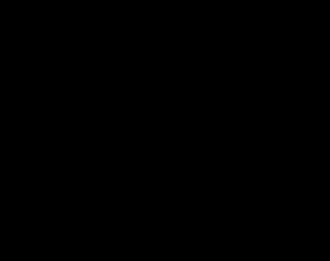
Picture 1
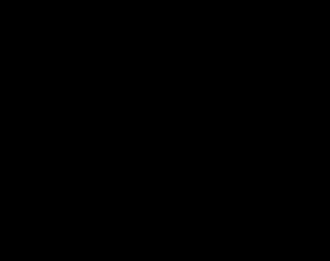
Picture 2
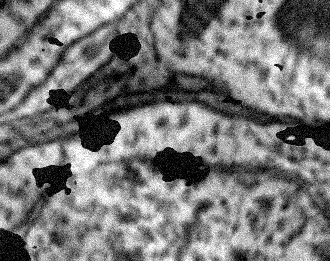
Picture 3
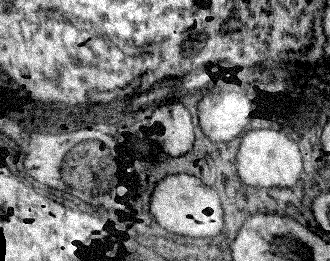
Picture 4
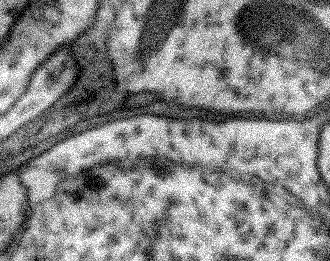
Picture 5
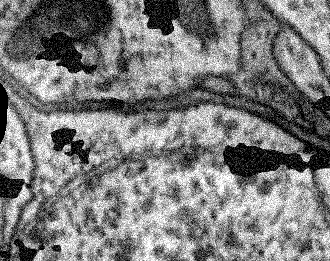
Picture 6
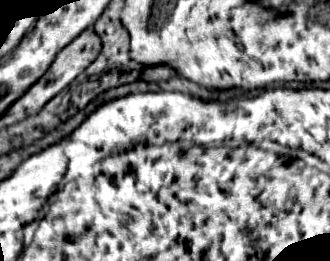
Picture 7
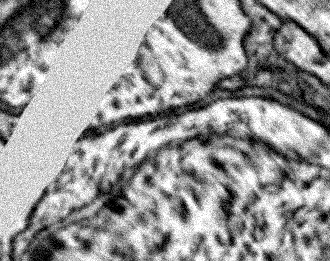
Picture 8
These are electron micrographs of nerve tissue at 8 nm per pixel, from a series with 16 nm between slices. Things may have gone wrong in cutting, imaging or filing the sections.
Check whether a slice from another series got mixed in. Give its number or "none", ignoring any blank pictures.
4

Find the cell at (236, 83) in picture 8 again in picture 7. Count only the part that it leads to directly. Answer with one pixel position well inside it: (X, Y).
(155, 74)

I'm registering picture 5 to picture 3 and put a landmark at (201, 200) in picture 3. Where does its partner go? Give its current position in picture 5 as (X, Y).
(170, 195)

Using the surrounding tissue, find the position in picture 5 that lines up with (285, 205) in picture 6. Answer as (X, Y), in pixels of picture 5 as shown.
(58, 218)

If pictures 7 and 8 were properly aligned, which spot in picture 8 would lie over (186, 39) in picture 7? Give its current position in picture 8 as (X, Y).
(186, 63)

